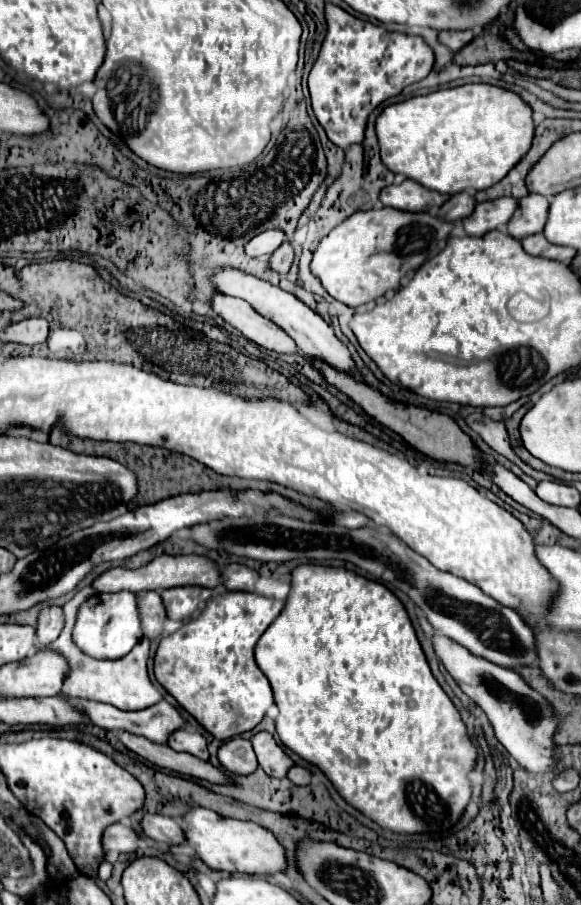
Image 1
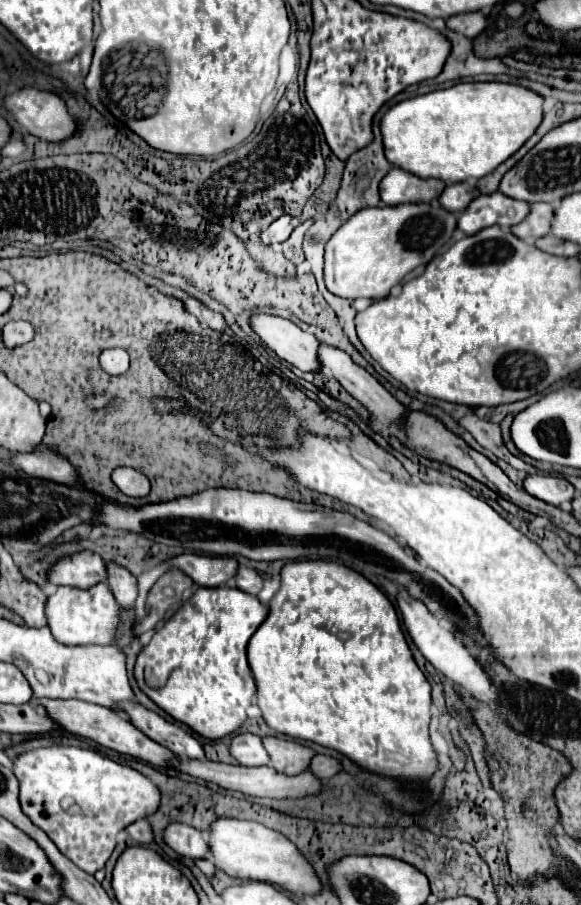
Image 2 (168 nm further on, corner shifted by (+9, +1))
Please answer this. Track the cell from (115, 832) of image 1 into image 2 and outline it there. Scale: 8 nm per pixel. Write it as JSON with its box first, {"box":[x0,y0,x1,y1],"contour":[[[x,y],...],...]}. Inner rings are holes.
{"box":[127,820,153,844],"contour":[[[137,820],[133,822],[129,828],[127,828],[129,836],[137,842],[137,844],[149,844],[153,842],[153,830],[151,830],[151,824],[147,820]]]}

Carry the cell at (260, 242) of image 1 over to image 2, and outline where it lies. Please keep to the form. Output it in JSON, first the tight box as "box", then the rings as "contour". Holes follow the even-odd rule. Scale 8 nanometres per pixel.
{"box":[261,214,293,244],"contour":[[[283,214],[281,218],[277,218],[267,230],[263,230],[261,234],[261,240],[265,244],[279,244],[279,242],[285,242],[285,238],[291,236],[293,232],[293,216],[289,214]]]}

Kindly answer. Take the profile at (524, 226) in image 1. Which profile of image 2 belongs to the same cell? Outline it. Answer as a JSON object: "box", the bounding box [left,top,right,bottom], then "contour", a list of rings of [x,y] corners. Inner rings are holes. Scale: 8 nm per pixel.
{"box":[511,202,555,240],"contour":[[[535,202],[533,204],[533,212],[529,214],[529,218],[517,226],[511,228],[511,232],[521,238],[521,240],[537,240],[543,238],[545,234],[551,232],[551,220],[553,220],[553,212],[555,208],[551,204],[545,202]]]}

